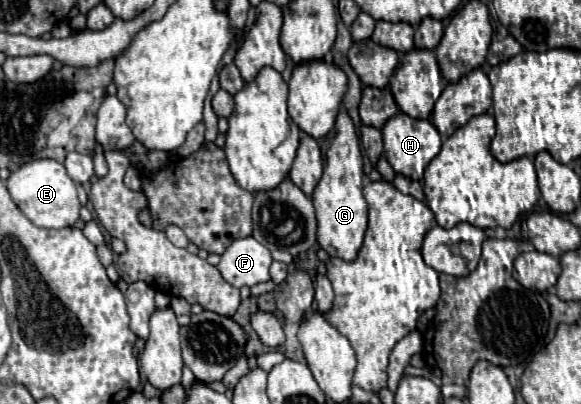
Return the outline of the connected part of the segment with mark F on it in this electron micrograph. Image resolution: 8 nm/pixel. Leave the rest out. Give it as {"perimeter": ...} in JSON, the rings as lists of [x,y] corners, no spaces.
{"perimeter":[[[247,236],[233,240],[233,244],[221,254],[217,268],[227,282],[241,288],[269,280],[271,262],[271,252],[253,236]]]}

